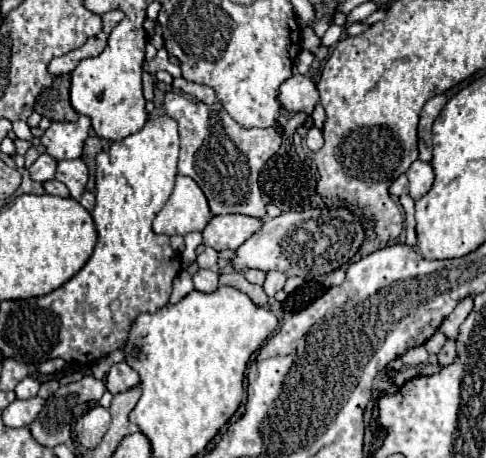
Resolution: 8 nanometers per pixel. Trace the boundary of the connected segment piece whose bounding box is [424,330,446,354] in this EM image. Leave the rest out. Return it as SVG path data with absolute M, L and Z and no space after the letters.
M438 330L424 346L426 346L426 350L428 350L428 354L438 354L438 350L444 346L444 342L446 342L446 336Z

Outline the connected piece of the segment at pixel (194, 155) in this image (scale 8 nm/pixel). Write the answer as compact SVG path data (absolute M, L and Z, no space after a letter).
M170 92L164 98L166 114L172 116L178 122L180 130L180 160L178 160L178 174L190 176L206 194L208 206L212 214L244 214L252 216L258 220L266 218L266 202L260 196L260 186L258 186L258 176L262 166L274 156L280 148L282 136L280 132L270 126L270 128L242 128L236 120L230 118L230 114L224 110L220 102L214 104L204 104L204 102L192 102L184 94Z

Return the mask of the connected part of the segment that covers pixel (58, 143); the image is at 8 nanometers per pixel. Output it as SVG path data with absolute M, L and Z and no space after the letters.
M80 116L76 122L52 122L50 128L42 134L40 142L44 144L46 152L56 160L78 158L82 154L88 132L90 122L86 116Z

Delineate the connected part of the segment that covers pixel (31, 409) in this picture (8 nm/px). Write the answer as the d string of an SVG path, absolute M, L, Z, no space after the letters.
M34 396L30 400L14 400L8 408L4 408L2 418L6 426L22 428L22 426L30 426L30 422L36 420L42 408L44 408L44 400L40 396Z

